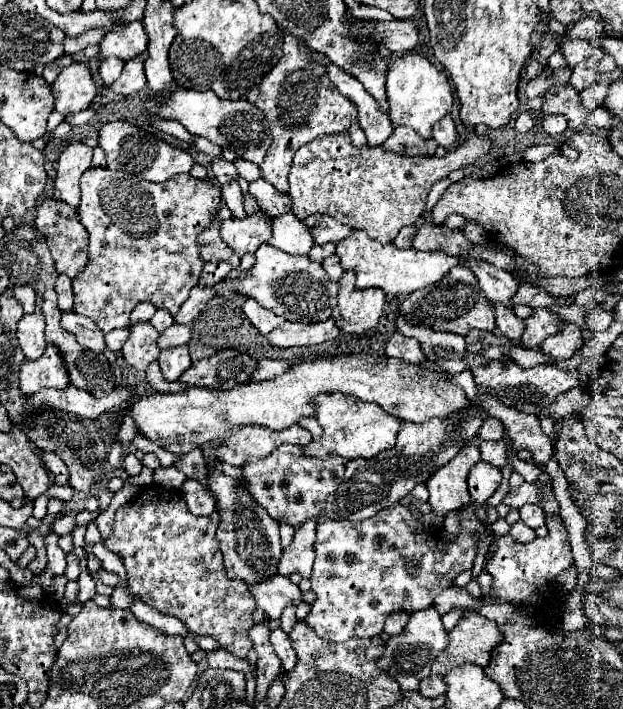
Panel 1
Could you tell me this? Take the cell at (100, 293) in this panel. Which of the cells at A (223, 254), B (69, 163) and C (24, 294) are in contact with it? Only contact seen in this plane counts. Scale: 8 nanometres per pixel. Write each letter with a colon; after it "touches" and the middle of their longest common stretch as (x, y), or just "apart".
A: touches (200, 233)
B: touches (80, 186)
C: apart

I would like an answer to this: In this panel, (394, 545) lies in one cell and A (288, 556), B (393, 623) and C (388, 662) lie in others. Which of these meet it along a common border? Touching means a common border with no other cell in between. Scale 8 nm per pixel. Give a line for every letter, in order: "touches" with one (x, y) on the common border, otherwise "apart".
A: touches (313, 548)
B: touches (392, 614)
C: touches (421, 610)

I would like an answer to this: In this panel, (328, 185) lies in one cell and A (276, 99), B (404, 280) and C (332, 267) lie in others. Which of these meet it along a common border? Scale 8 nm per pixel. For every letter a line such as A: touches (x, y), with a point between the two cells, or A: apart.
A: touches (301, 146)
B: touches (371, 237)
C: apart

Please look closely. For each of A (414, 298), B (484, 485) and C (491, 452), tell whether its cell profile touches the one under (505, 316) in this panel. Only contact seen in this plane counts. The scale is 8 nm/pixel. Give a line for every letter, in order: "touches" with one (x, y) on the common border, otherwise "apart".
A: touches (494, 317)
B: apart
C: apart

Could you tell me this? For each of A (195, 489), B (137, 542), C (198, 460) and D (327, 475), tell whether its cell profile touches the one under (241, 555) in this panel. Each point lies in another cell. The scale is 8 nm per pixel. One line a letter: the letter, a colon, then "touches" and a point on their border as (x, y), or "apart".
A: touches (214, 499)
B: touches (222, 558)
C: touches (206, 476)
D: touches (258, 502)

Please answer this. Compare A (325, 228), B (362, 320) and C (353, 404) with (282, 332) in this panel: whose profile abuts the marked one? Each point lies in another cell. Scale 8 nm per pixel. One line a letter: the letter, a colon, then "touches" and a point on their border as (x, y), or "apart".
A: apart
B: touches (335, 323)
C: apart

